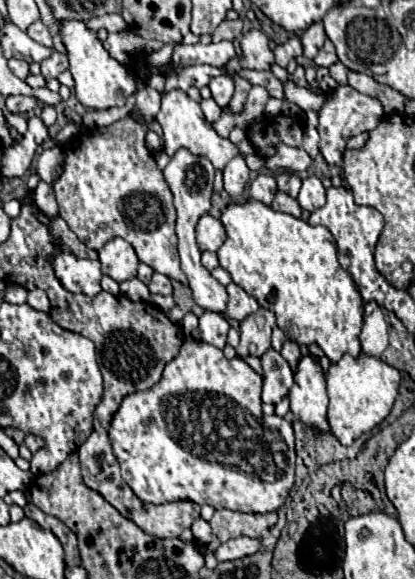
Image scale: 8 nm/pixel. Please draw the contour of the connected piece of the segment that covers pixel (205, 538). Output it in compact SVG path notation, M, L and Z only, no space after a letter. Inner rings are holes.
M196 519L192 525L192 533L198 545L208 545L212 541L212 529L204 519Z

